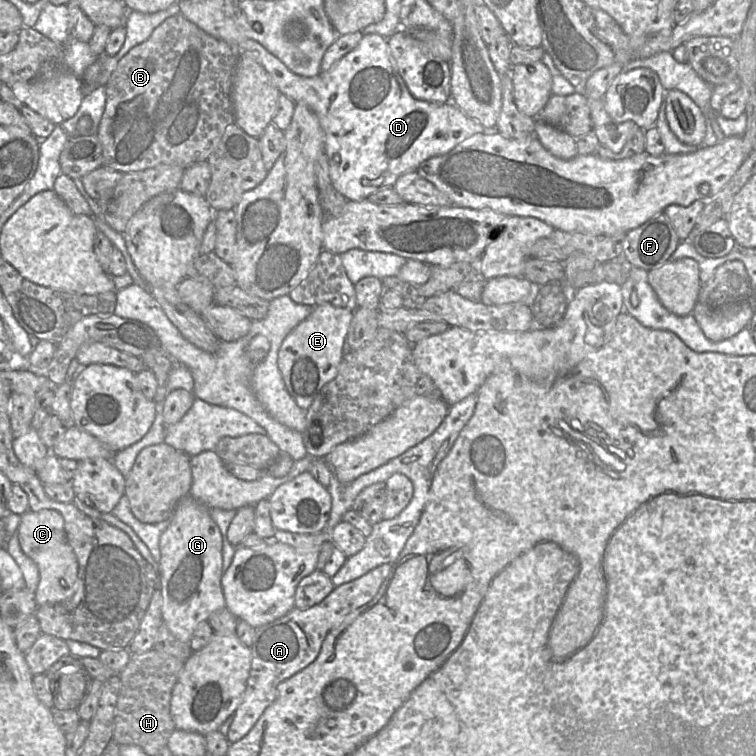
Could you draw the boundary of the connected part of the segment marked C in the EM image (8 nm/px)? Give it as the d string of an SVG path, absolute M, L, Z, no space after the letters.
M50 509L27 511L21 515L17 533L23 552L39 569L39 584L34 591L37 605L67 604L76 588L78 561L68 543L62 515Z

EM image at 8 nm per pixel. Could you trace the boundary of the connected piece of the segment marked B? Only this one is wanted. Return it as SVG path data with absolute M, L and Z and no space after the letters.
M181 13L166 18L155 28L146 41L133 47L120 59L109 81L104 86L106 91L105 110L96 133L103 146L102 168L109 168L125 174L143 171L162 164L177 165L187 169L195 163L206 160L218 145L226 128L235 122L231 100L231 88L239 56L240 52L236 47L230 45L226 41L209 35L196 24L185 18Z

